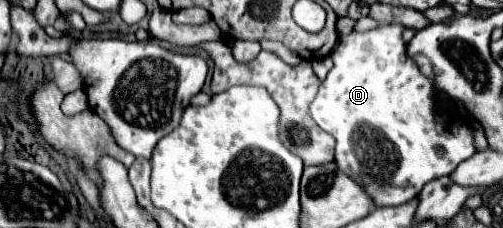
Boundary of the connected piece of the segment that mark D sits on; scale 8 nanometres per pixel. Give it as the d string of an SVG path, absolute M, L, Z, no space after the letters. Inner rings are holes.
M388 24L378 26L370 32L352 32L348 36L340 36L336 48L330 54L334 68L322 82L318 96L310 106L314 122L336 138L338 168L344 170L344 174L348 174L352 180L356 180L356 184L366 188L376 208L410 202L420 194L426 182L452 174L460 162L476 152L472 132L468 132L464 118L436 118L436 102L440 102L440 98L436 96L436 86L432 84L432 80L422 76L416 64L406 56L402 30L404 28L400 24ZM436 146L442 146L444 154L438 154Z

